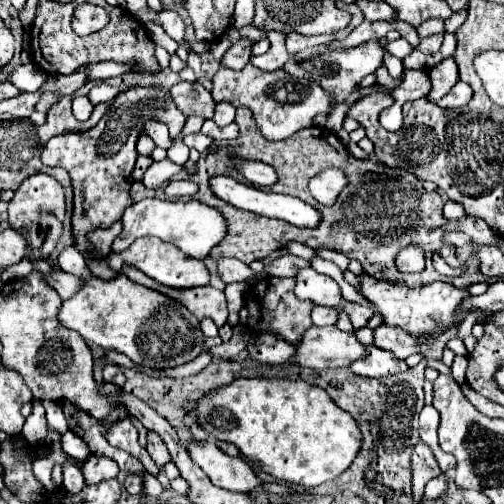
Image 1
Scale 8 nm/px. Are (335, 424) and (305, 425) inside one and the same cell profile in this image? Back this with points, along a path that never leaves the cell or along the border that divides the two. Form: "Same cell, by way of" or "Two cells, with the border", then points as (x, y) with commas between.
Same cell, by way of (320, 431)

